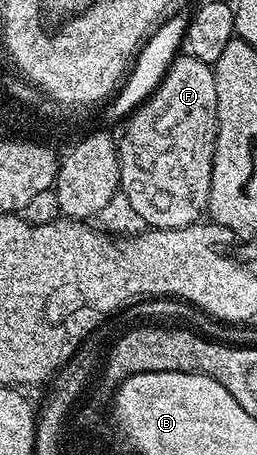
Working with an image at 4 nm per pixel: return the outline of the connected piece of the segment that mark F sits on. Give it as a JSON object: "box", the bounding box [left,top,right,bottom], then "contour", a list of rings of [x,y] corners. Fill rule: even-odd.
{"box":[117,52,217,230],"contour":[[[183,52],[172,60],[171,67],[165,72],[159,87],[151,94],[134,113],[126,119],[123,130],[123,139],[120,137],[117,142],[119,152],[119,185],[121,193],[129,198],[133,209],[144,220],[147,228],[156,230],[168,230],[169,228],[185,228],[193,223],[200,221],[204,217],[209,200],[209,184],[213,176],[213,152],[215,151],[215,141],[217,140],[217,80],[215,79],[214,69],[208,63],[197,60],[191,54]]]}

